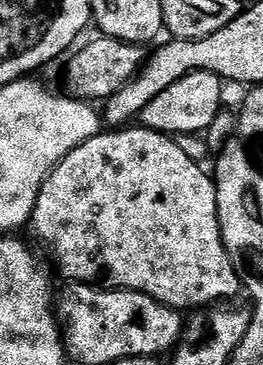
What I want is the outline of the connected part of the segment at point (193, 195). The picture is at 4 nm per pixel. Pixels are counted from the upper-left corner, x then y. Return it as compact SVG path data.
M124 126L119 130L104 130L101 131L100 135L82 142L82 146L78 146L70 154L66 154L66 158L62 158L62 162L44 180L38 202L32 211L30 229L32 228L33 234L48 247L49 254L56 259L56 264L66 279L72 280L71 282L76 284L91 284L109 290L141 292L150 298L154 298L158 303L177 310L185 310L184 308L204 310L209 306L219 305L221 302L235 301L232 299L239 292L242 292L242 281L222 238L216 181L209 173L207 176L192 161L191 154L182 145L175 144L175 142L177 141L171 135L165 135L143 126Z

